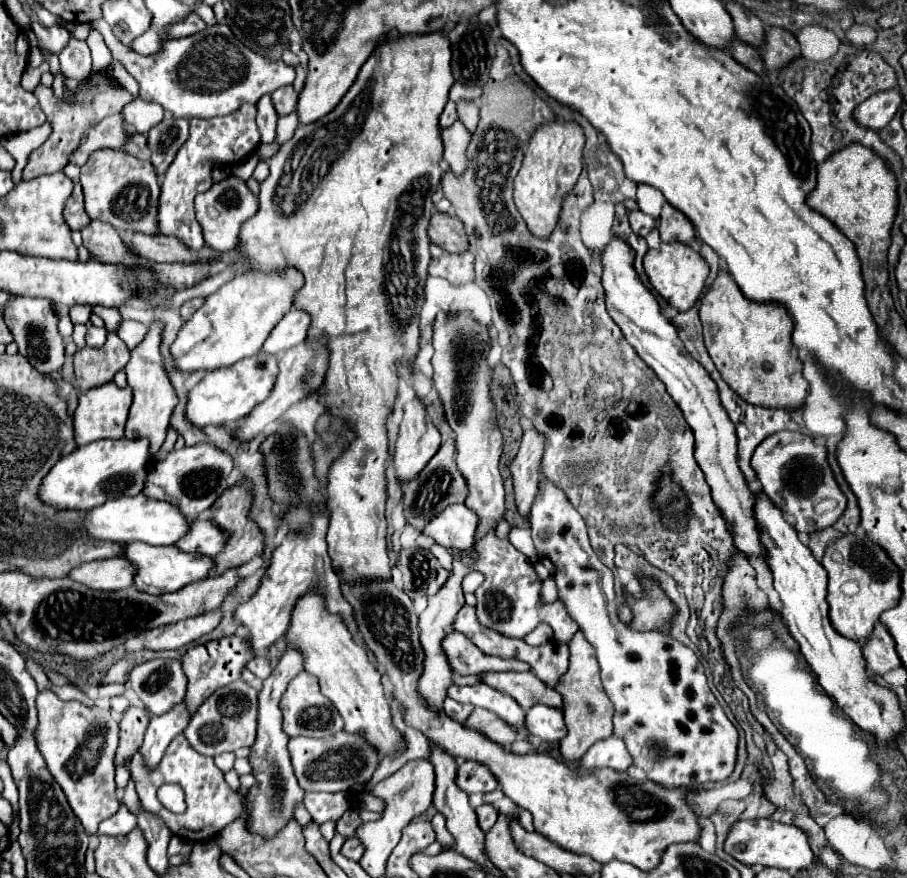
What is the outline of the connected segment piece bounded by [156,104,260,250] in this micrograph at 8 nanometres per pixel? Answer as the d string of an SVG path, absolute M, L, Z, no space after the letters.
M244 104L240 110L218 116L210 120L190 120L190 138L178 150L172 166L164 174L160 184L160 198L158 198L158 234L178 238L188 250L200 250L204 246L200 224L194 216L194 196L206 192L212 182L212 168L214 164L234 166L250 156L260 144L260 134L256 128L256 106Z

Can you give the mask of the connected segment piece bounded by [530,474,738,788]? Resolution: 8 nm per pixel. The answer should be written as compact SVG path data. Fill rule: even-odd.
M540 474L540 494L530 510L530 530L538 558L556 582L558 600L584 632L586 640L596 648L602 686L614 706L614 734L626 742L634 766L642 768L648 780L662 784L664 788L694 788L694 774L696 784L726 780L732 774L736 762L738 730L710 692L704 666L688 646L674 640L672 636L654 630L636 632L628 624L620 622L612 572L592 550L586 524L578 510L556 484L544 478L544 474Z

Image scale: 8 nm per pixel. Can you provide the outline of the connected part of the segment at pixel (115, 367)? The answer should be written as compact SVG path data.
M108 334L106 344L100 350L86 346L74 354L74 378L80 392L94 386L102 386L114 378L114 374L126 366L130 350L116 334Z

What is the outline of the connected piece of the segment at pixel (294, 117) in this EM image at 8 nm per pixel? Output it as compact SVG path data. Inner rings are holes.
M294 110L292 114L280 118L280 120L278 120L278 138L276 138L276 142L278 142L278 144L284 144L284 142L288 140L288 136L294 134L296 126L298 126L298 112L296 112L296 110Z

